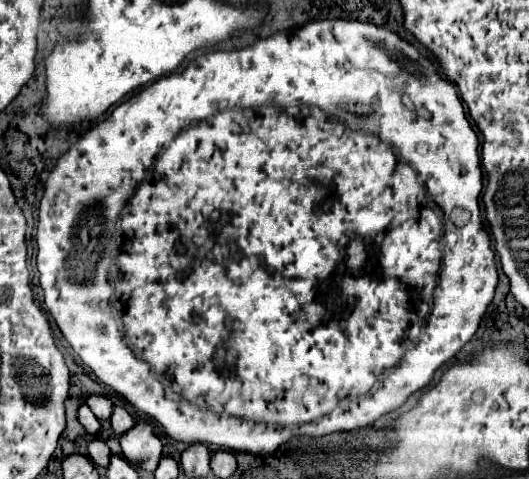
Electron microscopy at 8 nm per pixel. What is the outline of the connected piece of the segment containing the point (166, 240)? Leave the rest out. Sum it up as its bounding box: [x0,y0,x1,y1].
[36,19,499,455]

